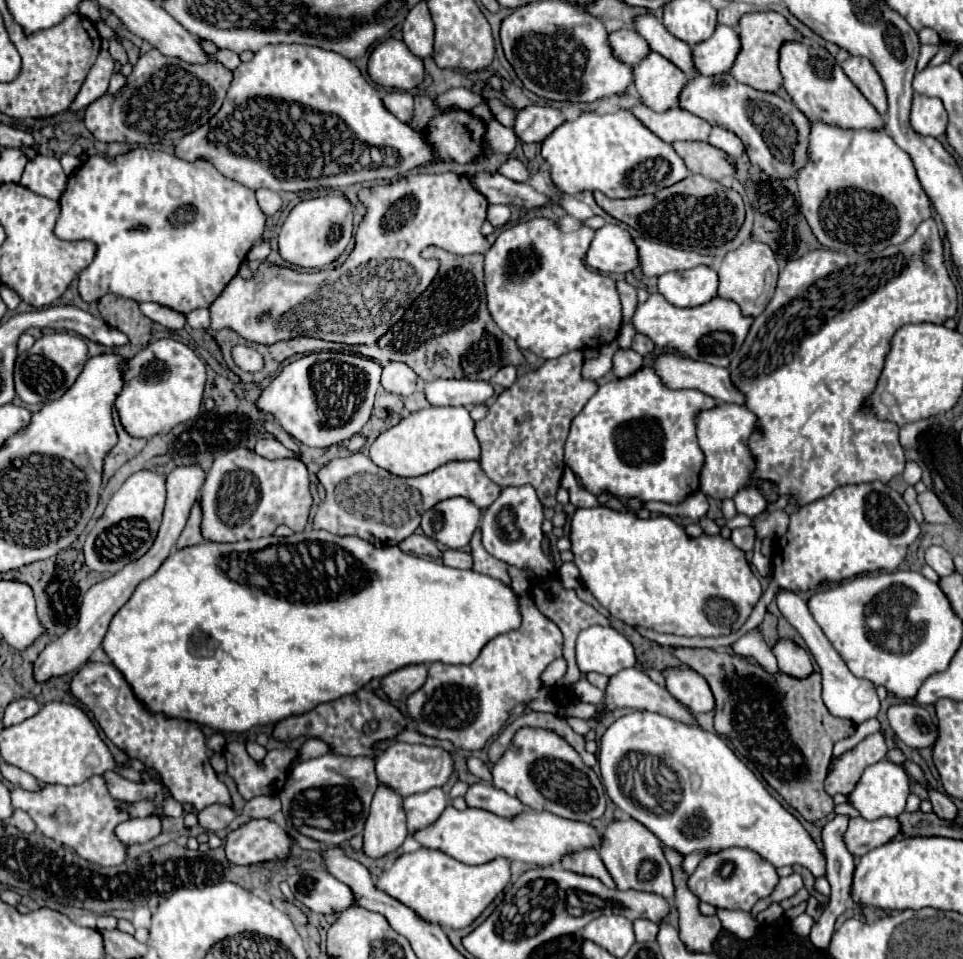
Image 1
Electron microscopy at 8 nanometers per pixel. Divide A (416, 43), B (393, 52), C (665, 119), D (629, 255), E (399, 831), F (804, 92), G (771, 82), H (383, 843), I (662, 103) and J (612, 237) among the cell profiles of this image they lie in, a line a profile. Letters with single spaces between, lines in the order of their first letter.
A
B
C
D J
E H
F
G
I

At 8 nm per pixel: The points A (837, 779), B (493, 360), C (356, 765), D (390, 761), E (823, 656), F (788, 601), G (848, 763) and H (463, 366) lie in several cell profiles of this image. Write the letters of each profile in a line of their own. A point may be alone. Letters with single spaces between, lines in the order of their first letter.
A G
B H
C
D
E F

